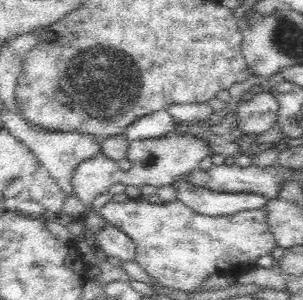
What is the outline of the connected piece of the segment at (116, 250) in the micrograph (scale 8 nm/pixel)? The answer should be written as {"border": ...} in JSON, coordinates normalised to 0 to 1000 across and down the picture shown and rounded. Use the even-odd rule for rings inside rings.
{"border":[[[350,747],[323,770],[317,800],[327,827],[343,837],[347,863],[396,863],[403,877],[446,870],[446,813],[403,767]]]}

